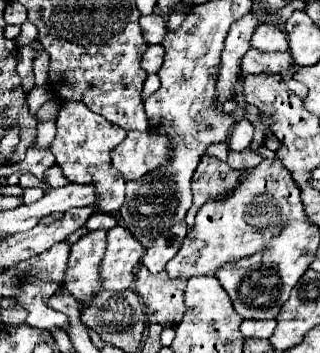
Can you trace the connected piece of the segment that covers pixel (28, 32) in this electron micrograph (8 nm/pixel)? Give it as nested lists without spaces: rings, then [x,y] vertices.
[[[26,21],[26,23],[20,27],[20,35],[16,37],[16,45],[18,45],[18,47],[28,45],[32,39],[36,39],[36,35],[38,35],[36,25],[34,25],[34,23],[30,23],[30,21]]]

